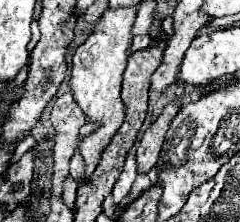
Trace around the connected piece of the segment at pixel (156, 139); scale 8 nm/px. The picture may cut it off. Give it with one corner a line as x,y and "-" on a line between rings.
170,102
162,114
152,122
152,126
144,132
142,136
142,142
140,142
140,148
138,148
138,154
136,154
136,160
138,160
138,172
140,174
148,174
150,168
156,164
158,160
158,154
160,154
160,148
162,148
162,142
164,142
164,134
172,122
172,118
180,112
180,102

